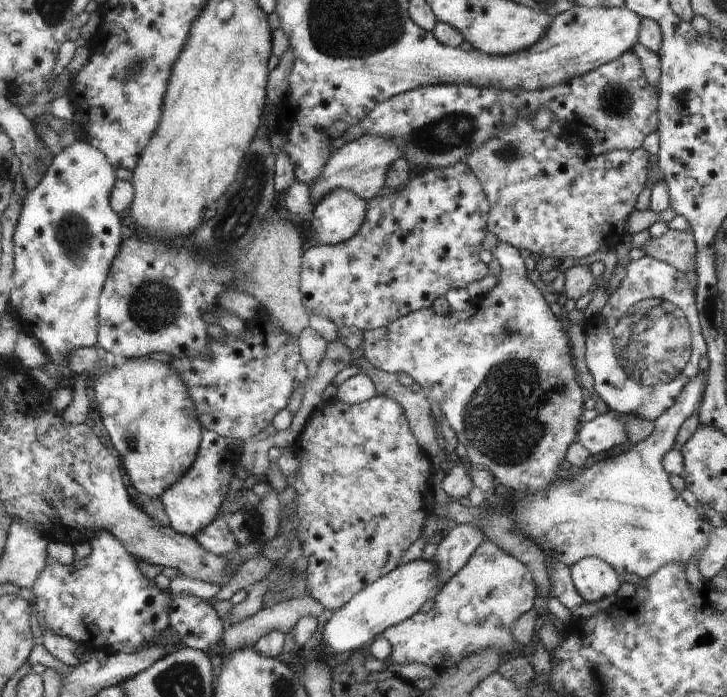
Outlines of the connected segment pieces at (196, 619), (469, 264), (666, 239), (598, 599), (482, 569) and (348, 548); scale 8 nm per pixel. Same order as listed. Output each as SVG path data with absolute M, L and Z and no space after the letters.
M187 593L172 594L172 596L171 629L178 634L181 644L206 652L214 644L221 645L224 626L222 625L219 606Z
M457 163L446 169L426 169L420 176L414 176L405 188L394 189L390 194L382 194L367 201L368 214L365 216L364 226L346 243L336 245L321 245L313 243L305 253L301 273L301 296L304 298L306 313L310 316L324 316L338 329L341 327L355 327L358 331L372 331L381 327L389 327L391 323L410 315L412 312L430 309L436 298L444 296L454 289L466 289L470 282L483 279L489 274L486 265L480 262L479 253L482 248L482 238L486 235L486 218L491 211L488 198L485 196L484 186L478 181L476 174L465 163Z
M669 229L660 238L652 238L640 247L648 257L666 262L680 273L698 268L696 238L691 233Z
M587 557L570 567L571 580L584 602L604 604L620 588L618 574L612 565L597 557Z
M486 538L466 565L441 586L430 612L418 612L383 632L383 638L392 646L389 663L423 663L442 671L489 647L498 648L503 656L516 653L524 656L525 646L512 639L511 626L532 608L536 600L534 582L524 564Z
M377 395L365 403L356 405L345 404L336 398L327 402L323 401L319 408L312 412L310 419L298 436L296 445L303 450L303 456L296 475L291 479L292 487L297 492L295 511L300 525L296 530L296 535L302 545L302 555L308 557L308 568L306 568L308 595L313 597L324 609L335 611L340 609L344 604L349 603L358 592L377 582L382 576L389 575L397 568L399 559L408 546L422 536L422 526L428 519L428 514L432 512L434 496L430 490L426 490L426 484L430 478L430 464L428 464L426 456L420 452L420 446L417 444L417 440L414 440L413 432L410 430L408 418L401 406L390 397Z

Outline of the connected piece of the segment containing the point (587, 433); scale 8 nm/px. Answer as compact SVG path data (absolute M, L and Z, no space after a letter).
M612 411L585 422L578 432L578 443L588 450L590 456L617 448L626 440L625 425Z

